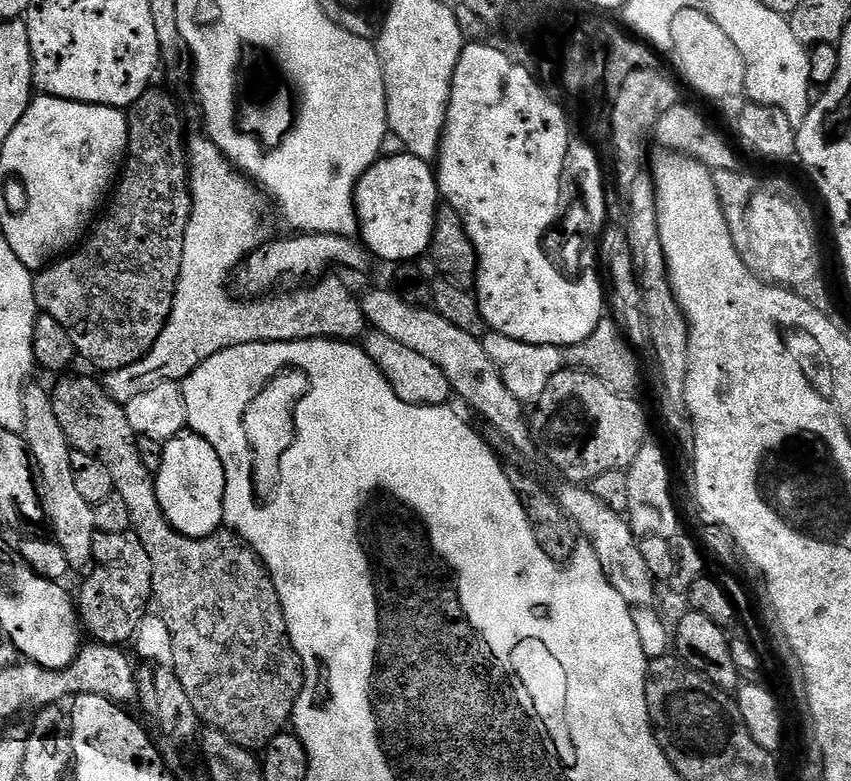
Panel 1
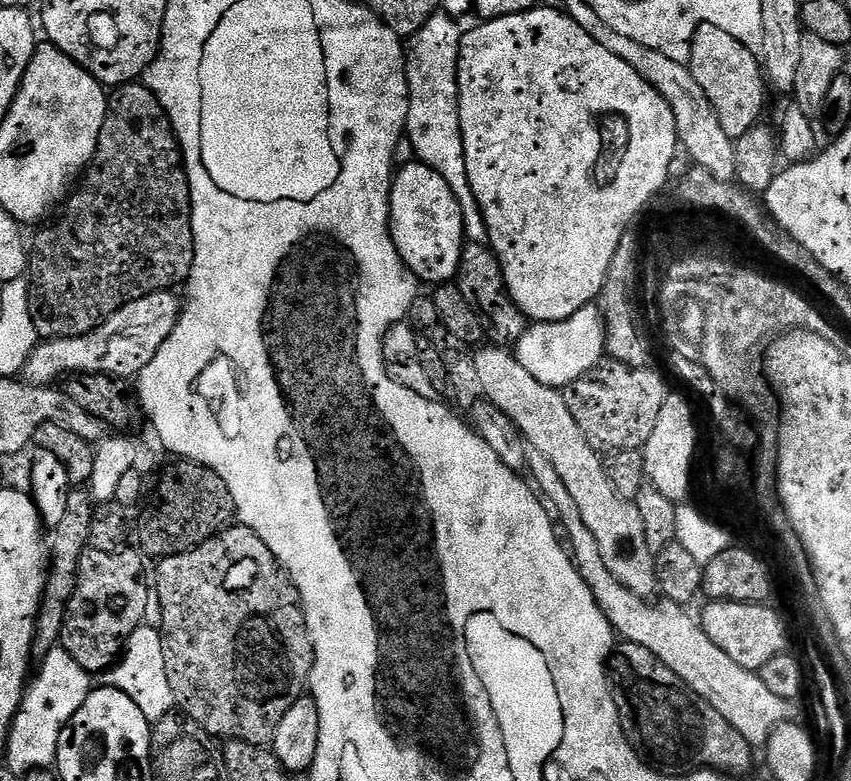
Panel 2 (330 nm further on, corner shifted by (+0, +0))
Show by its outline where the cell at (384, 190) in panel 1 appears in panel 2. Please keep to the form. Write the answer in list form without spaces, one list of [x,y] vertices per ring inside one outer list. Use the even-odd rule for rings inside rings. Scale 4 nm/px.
[[[419,162],[401,167],[392,178],[388,225],[402,262],[416,275],[417,281],[425,280],[431,286],[455,281],[466,243],[464,219],[462,206],[458,206],[458,198],[454,198],[454,190],[446,186],[442,174]]]

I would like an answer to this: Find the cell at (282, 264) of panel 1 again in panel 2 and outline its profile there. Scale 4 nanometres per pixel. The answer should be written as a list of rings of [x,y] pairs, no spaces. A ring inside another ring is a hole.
[[[172,290],[149,292],[122,310],[118,310],[102,326],[98,326],[89,336],[58,338],[37,343],[36,349],[24,363],[23,379],[30,384],[52,386],[56,379],[67,378],[81,372],[93,372],[113,378],[124,376],[139,377],[141,370],[150,366],[154,354],[162,350],[162,342],[170,338],[174,326],[180,320],[182,300]]]

